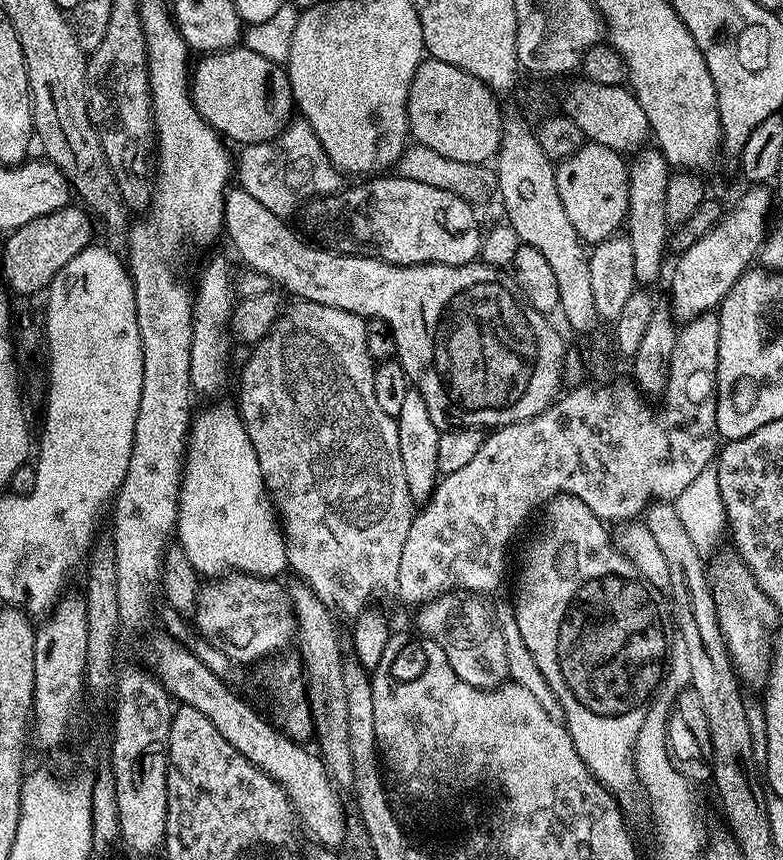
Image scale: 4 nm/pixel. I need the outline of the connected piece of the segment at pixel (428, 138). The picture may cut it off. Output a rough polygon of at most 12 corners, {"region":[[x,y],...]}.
{"region":[[420,61],[408,91],[411,139],[454,162],[500,148],[497,93]]}

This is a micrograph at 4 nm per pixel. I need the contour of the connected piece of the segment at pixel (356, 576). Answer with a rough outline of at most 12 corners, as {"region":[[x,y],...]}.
{"region":[[303,298],[240,372],[288,568],[356,618],[414,501],[368,324]]}

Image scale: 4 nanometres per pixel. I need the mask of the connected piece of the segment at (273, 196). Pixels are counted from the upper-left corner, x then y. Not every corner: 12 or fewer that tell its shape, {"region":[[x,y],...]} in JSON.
{"region":[[293,118],[239,149],[239,187],[288,218],[341,191],[318,134]]}

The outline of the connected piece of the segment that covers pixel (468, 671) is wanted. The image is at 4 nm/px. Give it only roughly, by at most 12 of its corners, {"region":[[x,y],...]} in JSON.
{"region":[[445,594],[421,607],[419,635],[454,674],[489,690],[509,679],[493,605]]}

